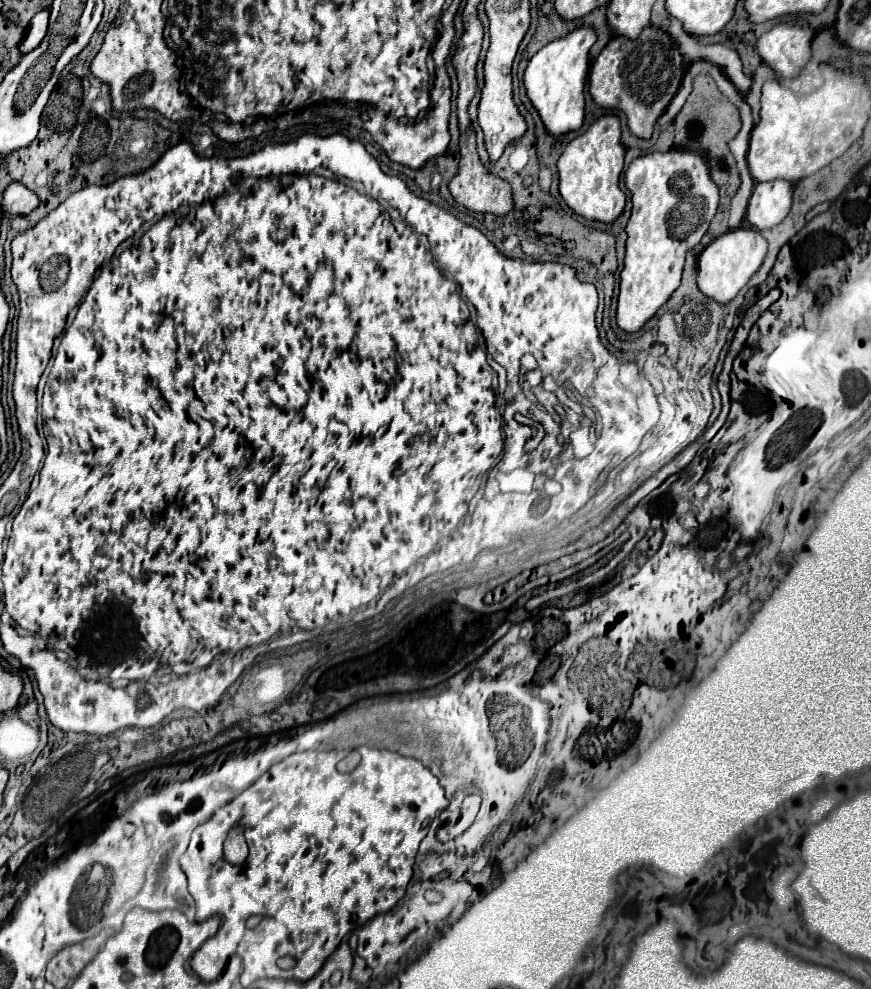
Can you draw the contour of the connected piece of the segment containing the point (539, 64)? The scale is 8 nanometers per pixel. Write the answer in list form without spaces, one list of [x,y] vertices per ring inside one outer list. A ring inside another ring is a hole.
[[[582,25],[572,33],[542,47],[530,61],[524,73],[526,95],[540,113],[546,131],[552,135],[564,135],[578,131],[584,123],[584,87],[590,71],[588,51],[596,43],[596,33],[590,25]]]

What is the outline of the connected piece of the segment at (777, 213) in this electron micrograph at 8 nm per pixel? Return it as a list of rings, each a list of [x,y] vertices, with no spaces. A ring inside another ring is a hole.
[[[784,179],[756,183],[746,211],[748,221],[758,231],[764,231],[768,227],[776,227],[778,223],[782,223],[792,207],[792,191],[794,191],[794,185]]]

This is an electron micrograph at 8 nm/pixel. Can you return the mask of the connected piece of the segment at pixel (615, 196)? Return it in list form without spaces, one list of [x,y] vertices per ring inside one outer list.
[[[616,115],[600,117],[586,133],[566,145],[558,159],[560,195],[576,215],[600,223],[612,223],[620,217],[626,203],[626,195],[618,185],[624,167],[624,151],[626,147],[620,141],[620,119]]]

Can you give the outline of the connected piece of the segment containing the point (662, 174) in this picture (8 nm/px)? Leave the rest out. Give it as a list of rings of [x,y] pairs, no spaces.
[[[670,149],[666,153],[650,153],[636,157],[626,171],[626,187],[632,193],[632,215],[626,225],[626,259],[620,273],[620,295],[618,295],[618,327],[626,333],[638,331],[678,289],[686,251],[700,243],[712,217],[718,209],[718,185],[712,181],[706,161],[684,149]]]

